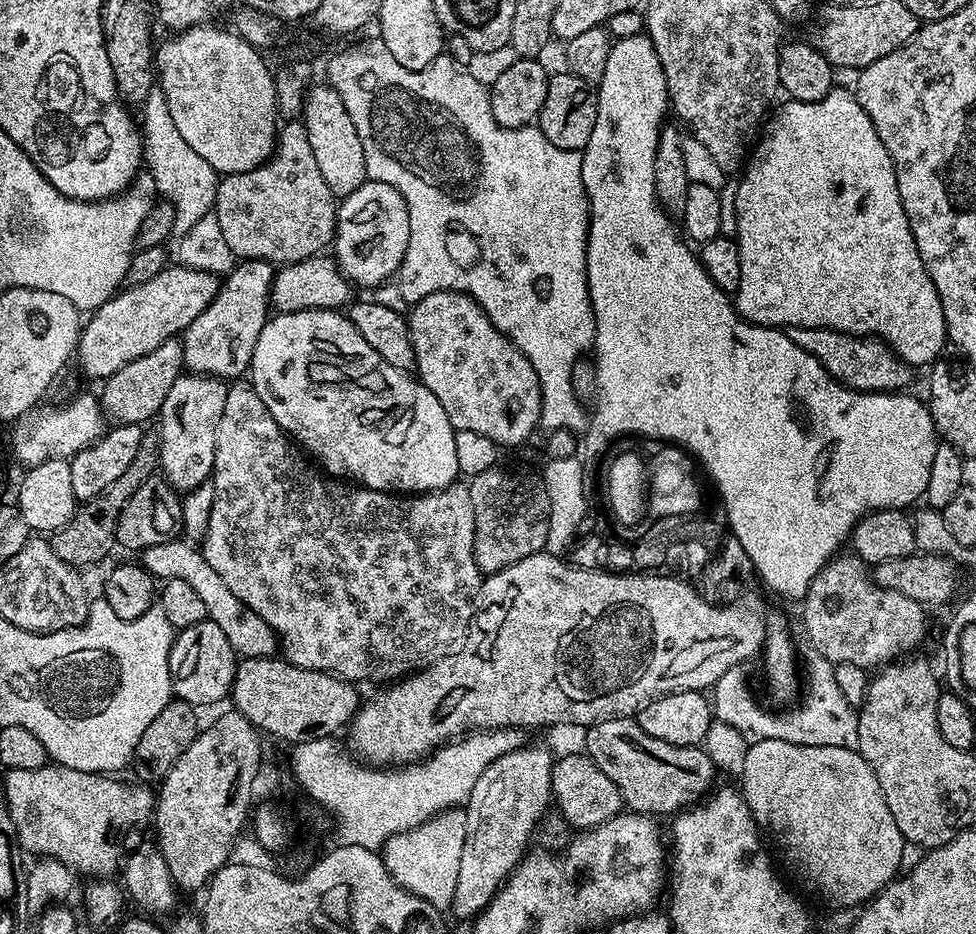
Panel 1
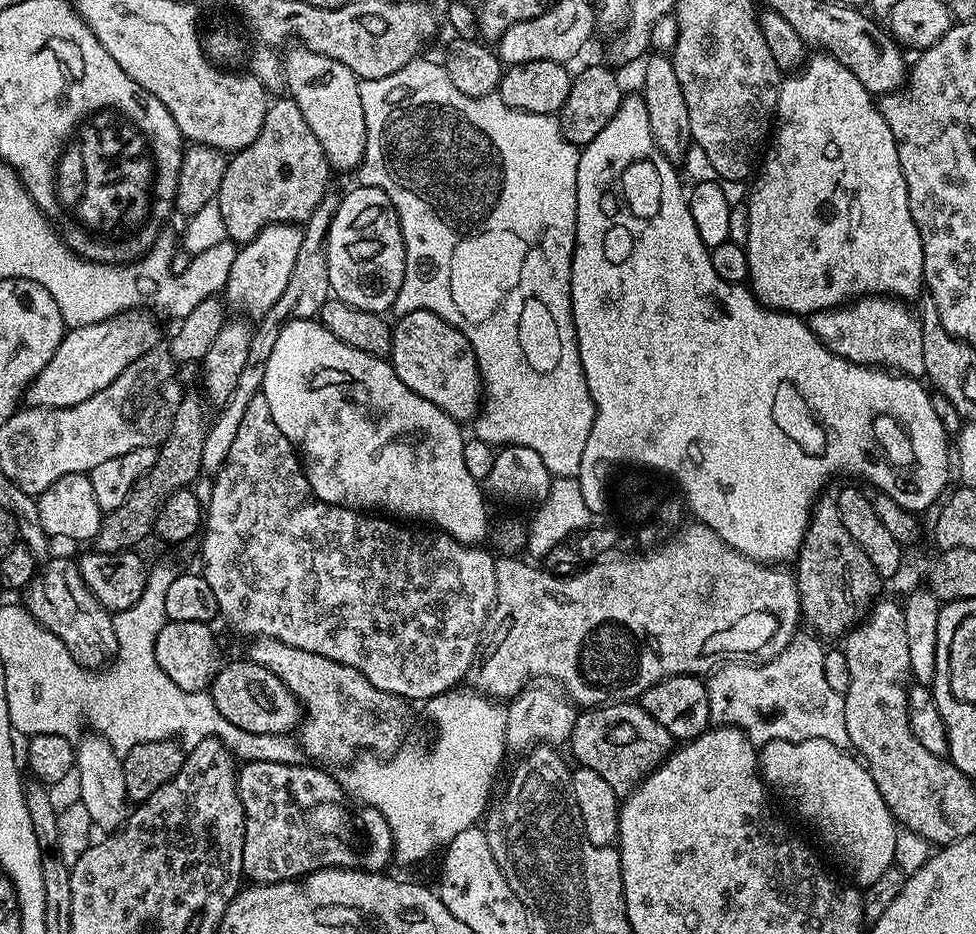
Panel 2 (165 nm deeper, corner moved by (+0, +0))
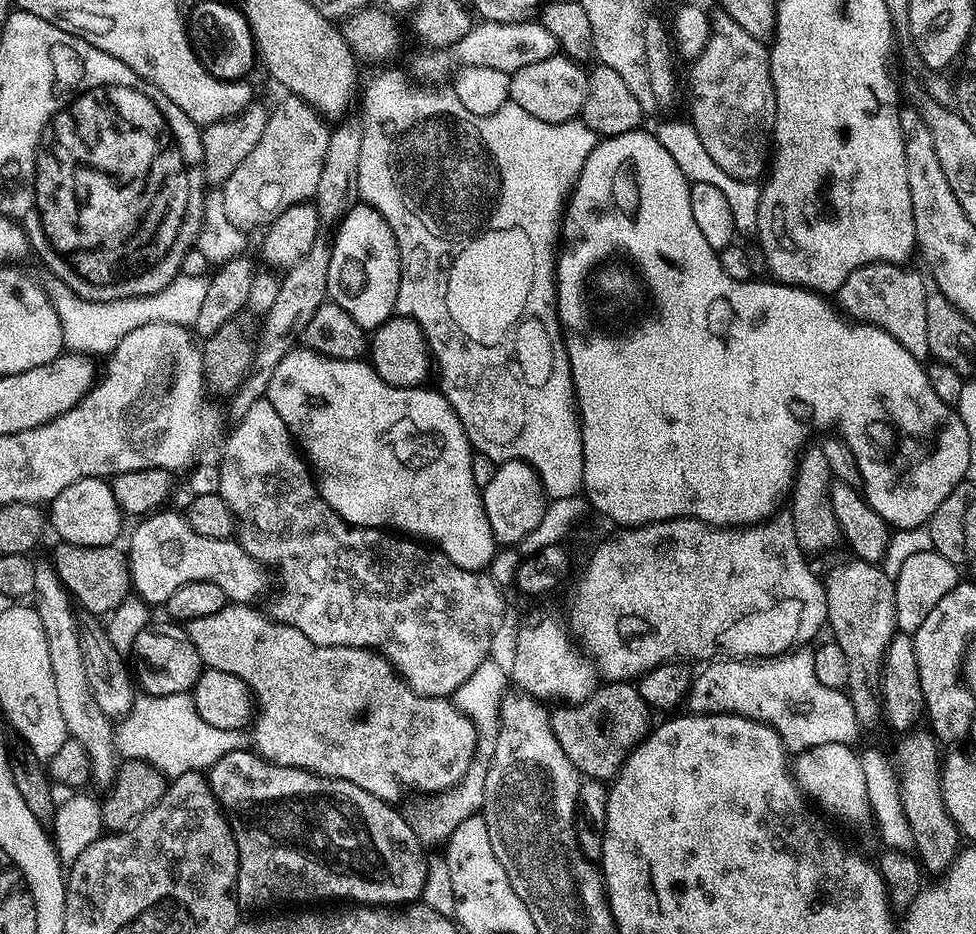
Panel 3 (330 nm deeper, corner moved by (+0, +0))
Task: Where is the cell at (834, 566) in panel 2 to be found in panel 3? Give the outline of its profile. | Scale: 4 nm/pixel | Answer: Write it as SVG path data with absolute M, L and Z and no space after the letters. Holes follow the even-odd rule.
M812 443L801 451L797 459L790 489L790 500L792 496L790 515L794 522L794 534L805 554L824 552L827 548L834 547L836 543L839 545L842 540L838 518L834 518L834 506L830 506L830 490L834 477L830 465L822 455L819 443Z

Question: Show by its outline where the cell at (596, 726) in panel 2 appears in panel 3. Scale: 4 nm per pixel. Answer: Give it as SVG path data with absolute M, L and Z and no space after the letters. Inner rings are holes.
M608 682L597 687L588 700L552 708L552 729L558 746L566 750L566 758L579 770L581 777L611 781L624 764L624 759L643 742L650 731L650 709L632 682Z

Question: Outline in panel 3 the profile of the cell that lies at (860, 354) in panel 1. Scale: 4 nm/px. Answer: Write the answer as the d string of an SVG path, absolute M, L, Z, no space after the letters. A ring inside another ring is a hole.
M879 260L876 264L867 264L846 282L842 282L838 299L839 307L848 313L855 321L873 324L876 328L886 330L886 334L893 336L914 358L924 362L929 359L930 341L926 335L926 290L924 276L904 264L887 264Z

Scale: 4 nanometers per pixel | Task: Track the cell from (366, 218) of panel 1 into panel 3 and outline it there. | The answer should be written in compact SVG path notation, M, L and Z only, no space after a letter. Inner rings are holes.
M357 202L335 229L328 275L331 303L342 306L358 326L375 330L396 312L400 289L400 255L392 228L370 205Z

